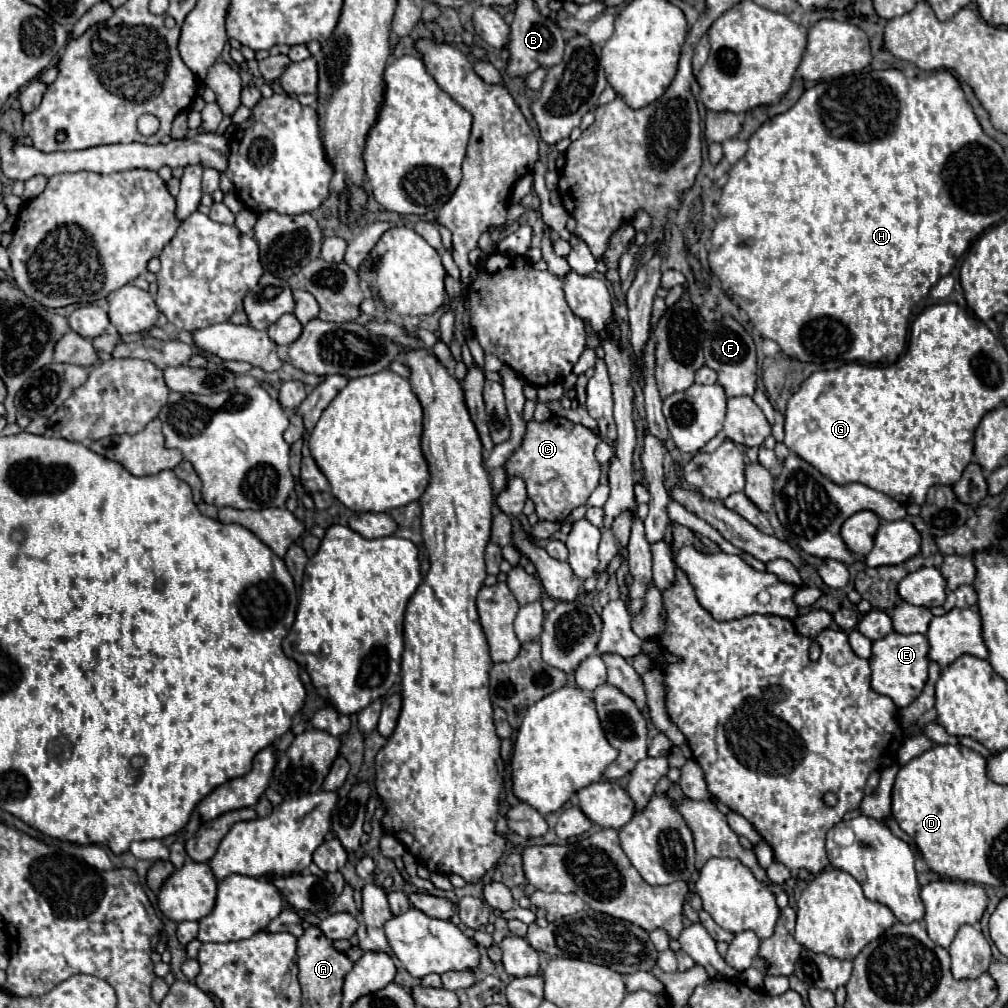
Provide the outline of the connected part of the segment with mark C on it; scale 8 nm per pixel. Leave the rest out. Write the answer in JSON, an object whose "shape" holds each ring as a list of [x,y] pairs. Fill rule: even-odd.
{"shape":[[[551,416],[547,422],[531,420],[527,424],[527,434],[523,436],[519,450],[507,460],[505,470],[509,476],[519,476],[527,484],[527,494],[535,504],[539,520],[559,522],[573,508],[587,504],[601,476],[601,466],[593,454],[599,442],[599,434],[561,416]]]}

